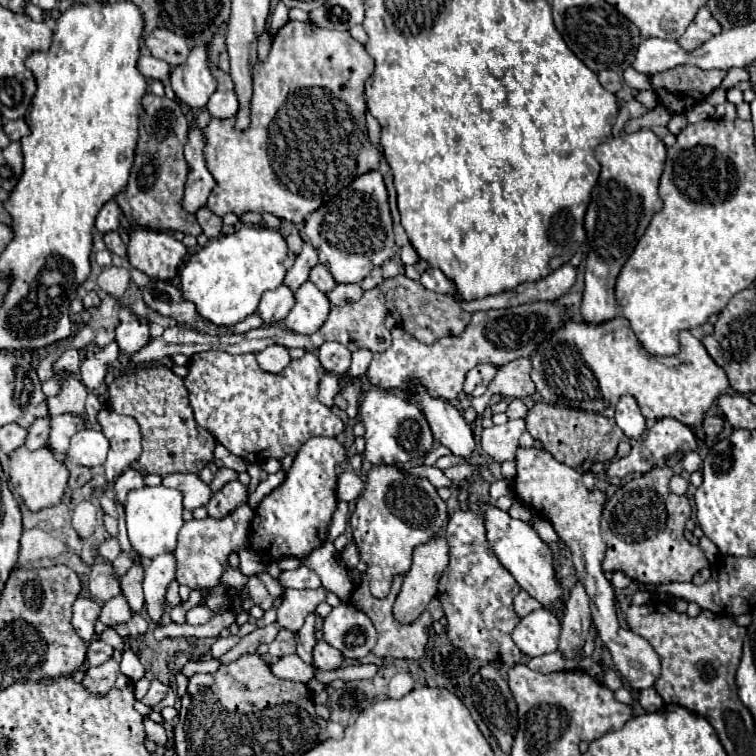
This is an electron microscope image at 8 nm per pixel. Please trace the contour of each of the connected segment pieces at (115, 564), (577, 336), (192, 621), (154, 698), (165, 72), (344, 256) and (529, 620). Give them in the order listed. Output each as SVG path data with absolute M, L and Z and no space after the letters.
M117 505L117 509L119 509L119 535L117 535L117 541L121 543L123 553L121 553L117 559L111 561L111 567L113 567L113 573L115 573L117 577L123 577L123 575L127 573L127 569L131 567L131 553L133 553L133 549L131 549L131 543L129 543L129 539L127 539L127 531L125 531L123 507Z
M621 315L603 325L575 323L569 319L563 329L555 331L549 341L539 345L531 363L531 379L537 385L537 393L547 403L601 413L605 407L615 407L619 397L633 395L645 419L657 421L673 417L687 427L701 423L713 401L729 391L727 373L689 331L681 333L679 355L655 357L643 349L629 321Z
M207 605L193 607L186 614L186 623L189 625L202 625L212 619L214 615L215 613Z
M153 681L153 683L151 683L151 687L149 687L149 691L147 691L147 695L145 695L141 701L143 701L145 705L153 707L153 705L157 705L159 701L163 701L163 699L165 699L167 691L169 691L169 687L167 687L165 683L161 683L161 681Z
M143 53L139 57L137 67L139 67L143 77L157 79L157 81L165 81L169 77L169 71L171 71L171 67L165 61L161 61L161 59L157 59L157 57L149 55L149 53Z
M379 171L355 177L341 189L335 201L321 205L305 219L307 241L317 249L319 261L331 271L337 283L361 283L373 267L395 255L393 225L387 203L387 189Z
M533 611L513 631L515 645L529 657L557 651L561 617L553 611Z

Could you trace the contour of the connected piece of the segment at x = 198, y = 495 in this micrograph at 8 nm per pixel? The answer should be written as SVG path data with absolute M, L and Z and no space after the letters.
M173 473L163 477L163 485L177 489L183 493L183 507L193 511L197 507L205 507L211 499L211 489L205 485L199 475L193 473Z

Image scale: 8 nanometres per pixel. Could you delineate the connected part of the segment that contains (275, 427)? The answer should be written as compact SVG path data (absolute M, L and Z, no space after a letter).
M209 351L209 355L191 357L185 385L189 389L189 401L197 423L205 427L209 433L213 433L213 437L221 441L233 455L243 457L247 463L263 465L269 457L295 457L301 445L311 437L337 437L343 433L343 421L317 399L317 385L323 373L325 369L315 353L305 353L301 359L292 360L281 373L272 374L265 373L257 365L255 355L251 355L249 361L249 353L231 355L223 351Z

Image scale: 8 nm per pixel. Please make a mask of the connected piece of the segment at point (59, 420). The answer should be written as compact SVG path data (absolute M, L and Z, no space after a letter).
M69 413L51 415L51 429L49 429L47 447L55 455L65 455L69 449L69 439L81 429L85 429L85 419L81 419L77 415L69 415Z

